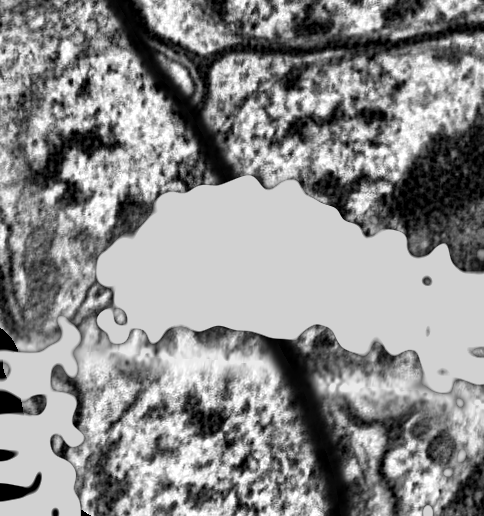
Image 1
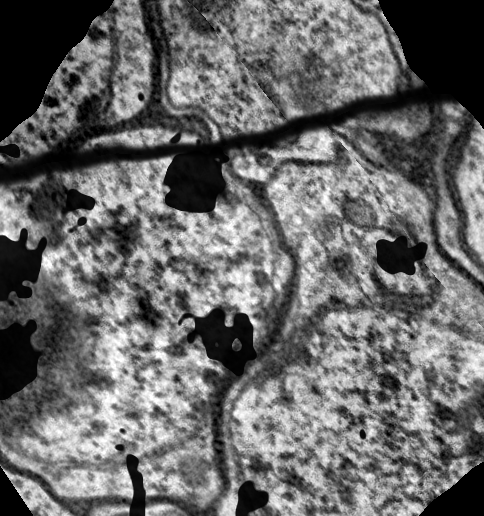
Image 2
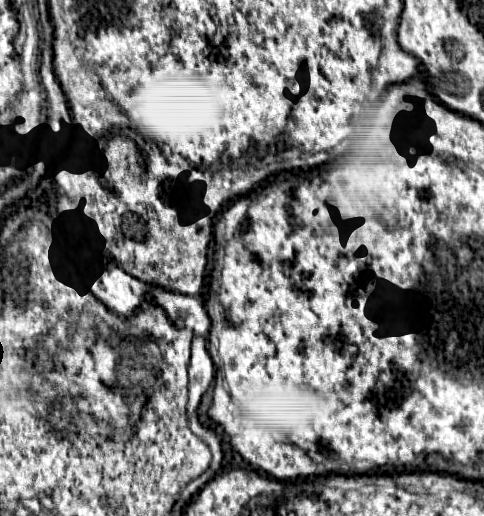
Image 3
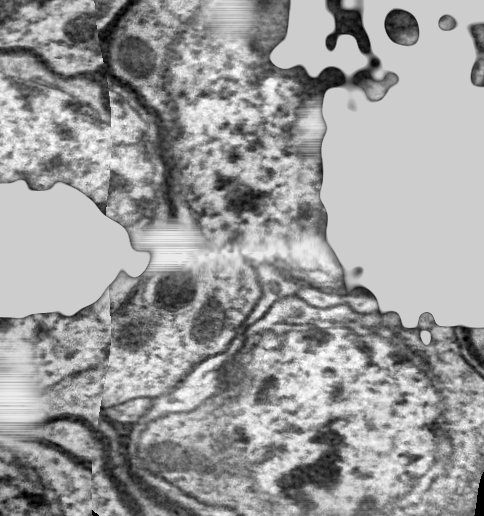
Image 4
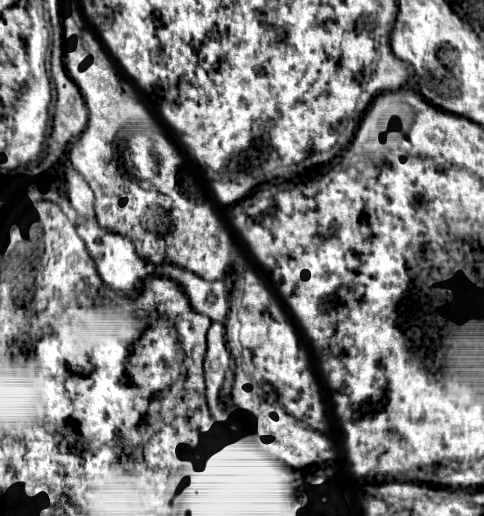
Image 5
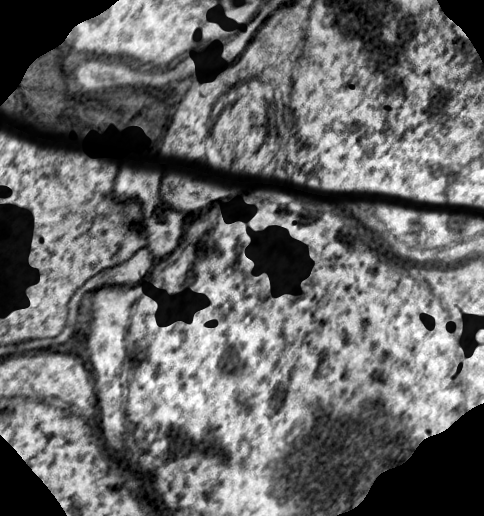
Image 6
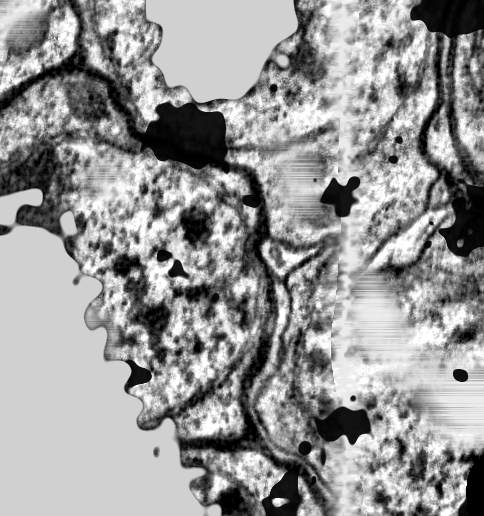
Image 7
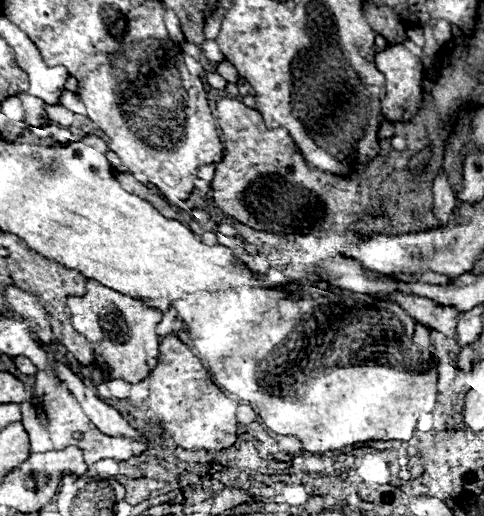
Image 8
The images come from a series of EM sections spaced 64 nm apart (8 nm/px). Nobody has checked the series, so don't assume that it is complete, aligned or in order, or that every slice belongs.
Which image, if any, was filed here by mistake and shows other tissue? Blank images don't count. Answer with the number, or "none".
8

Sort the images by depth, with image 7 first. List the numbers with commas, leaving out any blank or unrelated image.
7, 4, 1, 5, 3, 2, 6

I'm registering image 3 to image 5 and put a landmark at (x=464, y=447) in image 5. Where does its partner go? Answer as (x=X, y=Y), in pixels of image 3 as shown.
(x=481, y=438)

